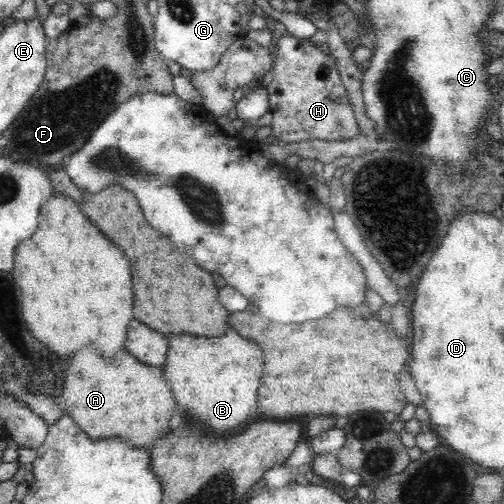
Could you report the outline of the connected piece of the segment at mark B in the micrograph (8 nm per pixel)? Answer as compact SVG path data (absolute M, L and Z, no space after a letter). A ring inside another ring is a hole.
M136 320L128 328L126 349L144 365L163 370L175 402L189 424L200 427L210 437L226 438L240 434L254 420L264 368L262 349L256 342L240 338L230 330L220 338L170 336L168 344L162 334L148 330Z

